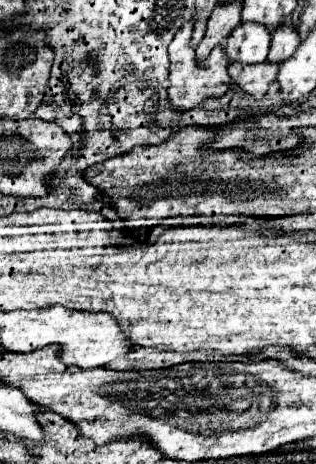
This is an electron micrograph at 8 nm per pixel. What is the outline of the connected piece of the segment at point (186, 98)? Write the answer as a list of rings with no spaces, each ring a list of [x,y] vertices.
[[[193,18],[187,20],[181,26],[181,30],[175,34],[175,38],[169,46],[169,58],[171,58],[169,82],[171,82],[171,86],[167,88],[167,92],[169,92],[169,98],[171,98],[173,106],[179,108],[179,110],[191,110],[193,106],[201,104],[205,98],[219,98],[231,86],[231,76],[227,72],[229,58],[225,54],[223,46],[215,46],[205,62],[199,62],[195,58],[195,50],[189,46],[189,40],[191,40],[191,34],[193,34],[193,24],[195,24]]]

